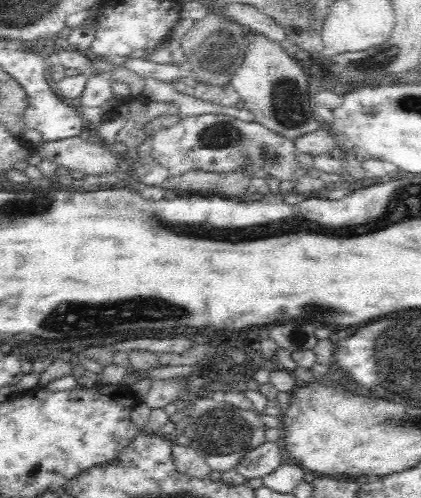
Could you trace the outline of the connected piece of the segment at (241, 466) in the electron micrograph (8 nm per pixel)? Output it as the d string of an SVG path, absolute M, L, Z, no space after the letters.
M265 441L254 450L246 452L234 468L248 481L252 478L262 478L262 476L274 472L280 464L282 464L280 443Z

